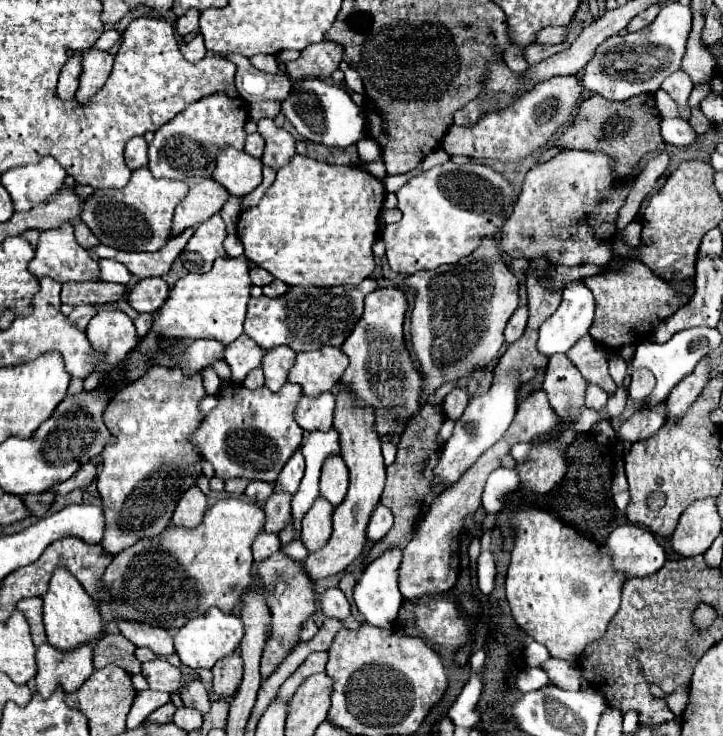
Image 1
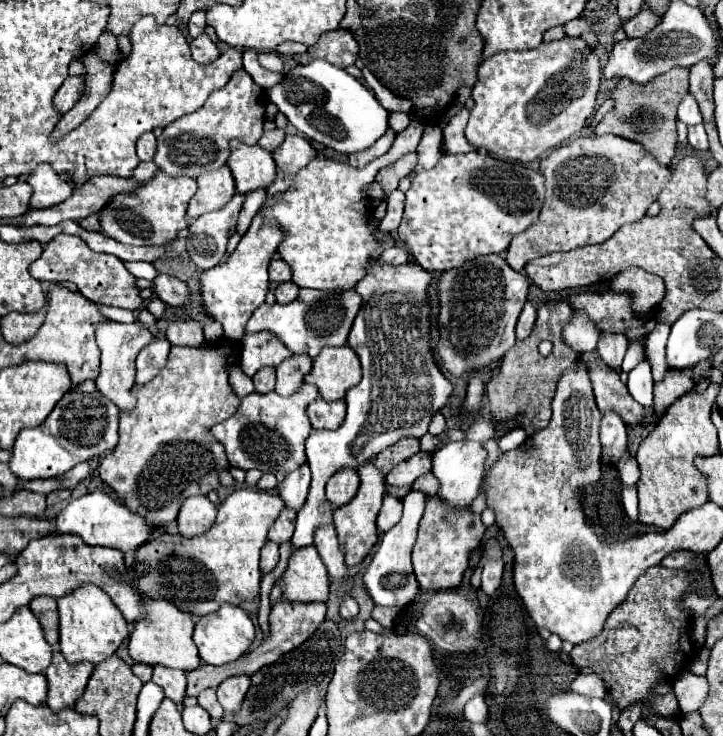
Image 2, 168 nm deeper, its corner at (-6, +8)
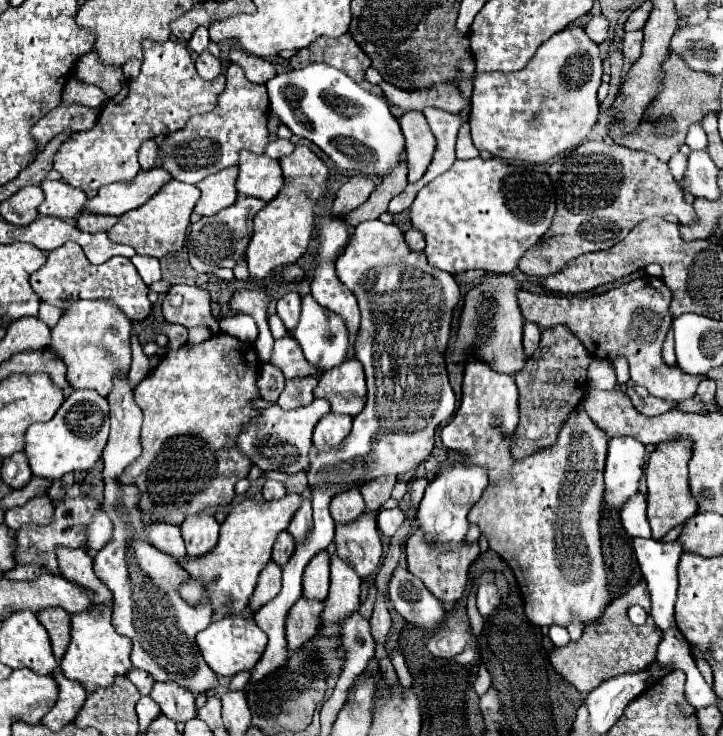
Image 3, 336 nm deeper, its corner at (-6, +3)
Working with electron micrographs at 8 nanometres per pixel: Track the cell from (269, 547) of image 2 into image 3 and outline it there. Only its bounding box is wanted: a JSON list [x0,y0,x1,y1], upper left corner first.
[250,562,282,612]

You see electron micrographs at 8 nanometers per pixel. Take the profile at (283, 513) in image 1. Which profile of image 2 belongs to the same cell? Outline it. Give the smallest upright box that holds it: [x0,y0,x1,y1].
[268,507,296,543]

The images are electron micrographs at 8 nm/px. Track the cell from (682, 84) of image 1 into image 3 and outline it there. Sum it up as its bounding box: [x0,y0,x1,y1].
[686,124,706,150]

